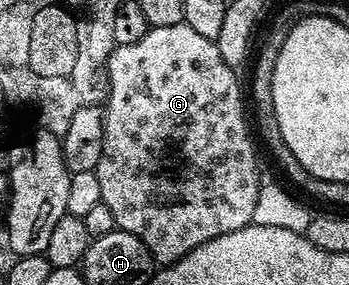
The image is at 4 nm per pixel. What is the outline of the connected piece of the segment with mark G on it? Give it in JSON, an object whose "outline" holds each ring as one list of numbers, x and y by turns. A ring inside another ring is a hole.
{"outline":[[186,24,171,25,170,27,151,27,146,35,142,35,142,39,138,39,138,43,126,43,125,45,116,45,112,50,112,54,106,62,106,77,108,73,108,105,103,106,104,110,104,134,102,135,102,159,98,159,98,167,94,174,96,180,96,189,100,192,99,200,106,207,110,207,110,215,114,215,117,229,125,229,130,231,130,235,138,235,138,239,142,239,142,243,146,243,146,247,150,251,153,262,157,266,163,267,173,265,178,259,182,259,190,251,194,251,194,247,198,247,202,243,206,243,210,239,214,239,218,235,226,235,230,231,238,231,242,227,252,224,252,208,258,199,258,191,262,184,262,176,260,177,260,169,256,166,256,149,252,146,252,137,248,134,248,125,250,129,250,121,244,118,244,101,246,105,246,97,240,94,240,81,237,70,232,69,222,59,222,55,216,47,215,41,206,39,206,35,198,35,198,31,194,31,194,27]]}

